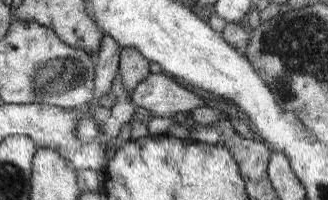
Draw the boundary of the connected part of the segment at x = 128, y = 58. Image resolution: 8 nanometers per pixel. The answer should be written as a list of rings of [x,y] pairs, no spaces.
[[[121,47],[118,58],[118,74],[130,98],[135,86],[145,79],[151,72],[148,69],[148,60],[141,53],[131,47]]]

